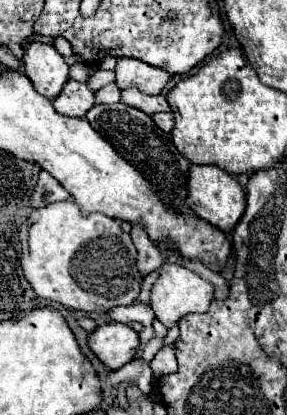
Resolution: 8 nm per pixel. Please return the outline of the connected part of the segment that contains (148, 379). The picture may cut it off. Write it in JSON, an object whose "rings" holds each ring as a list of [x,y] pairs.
{"rings":[[[133,359],[129,365],[123,365],[121,369],[117,369],[115,373],[109,375],[107,383],[111,387],[119,385],[121,381],[135,381],[135,385],[143,391],[143,393],[151,393],[153,389],[153,381],[155,381],[155,375],[149,367],[149,363],[145,363],[143,359]]]}

